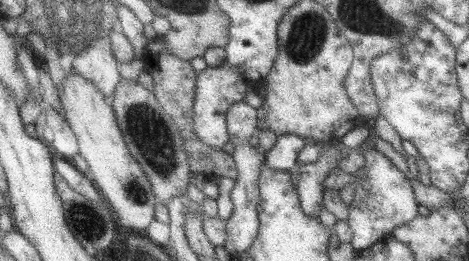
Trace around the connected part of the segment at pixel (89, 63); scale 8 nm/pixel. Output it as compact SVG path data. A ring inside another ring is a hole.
M103 37L94 38L86 48L76 53L72 63L72 71L93 83L104 98L115 94L122 79L119 70L120 63L113 57L109 42Z

